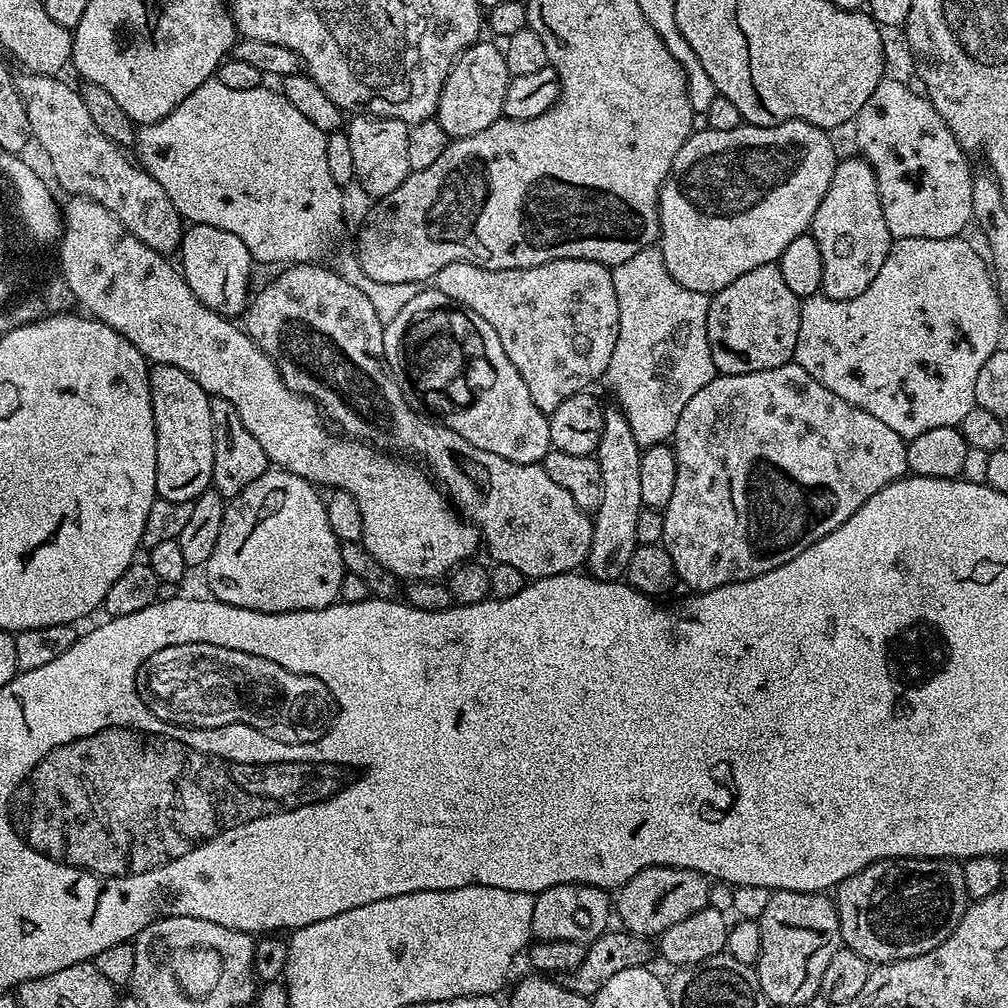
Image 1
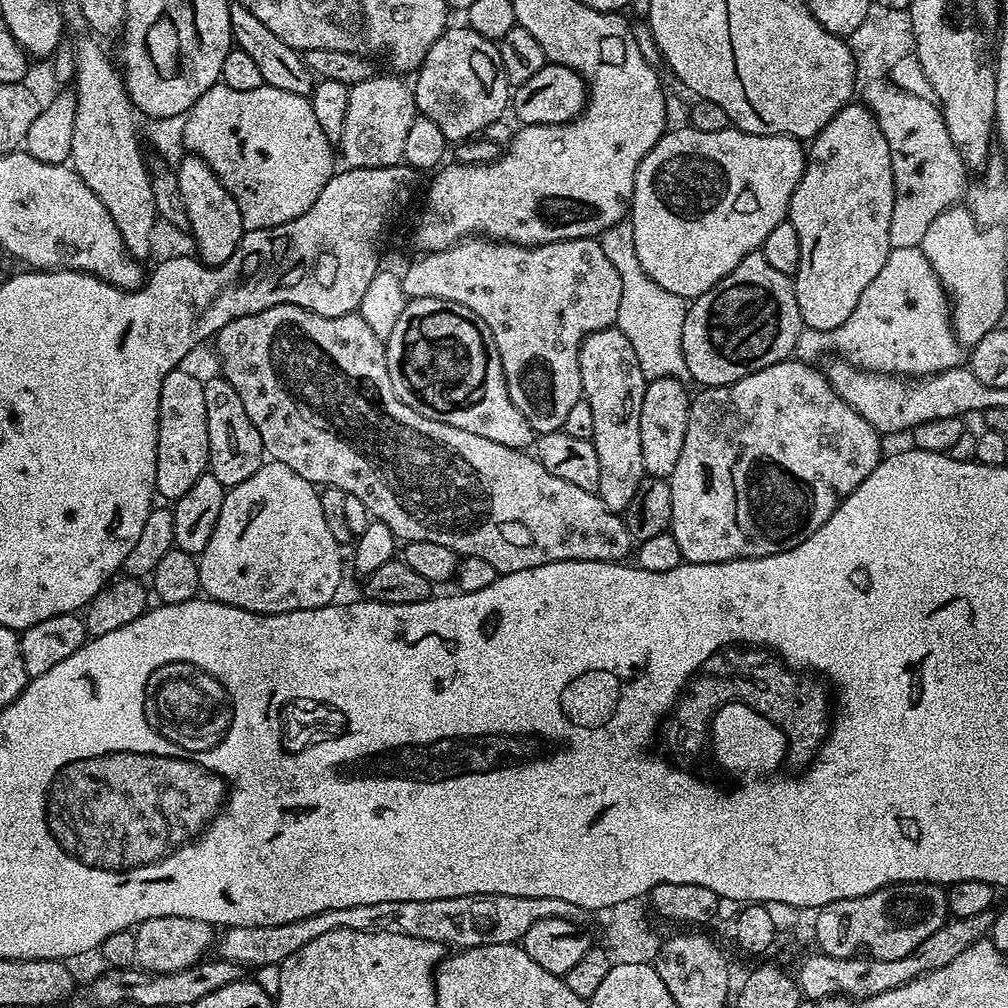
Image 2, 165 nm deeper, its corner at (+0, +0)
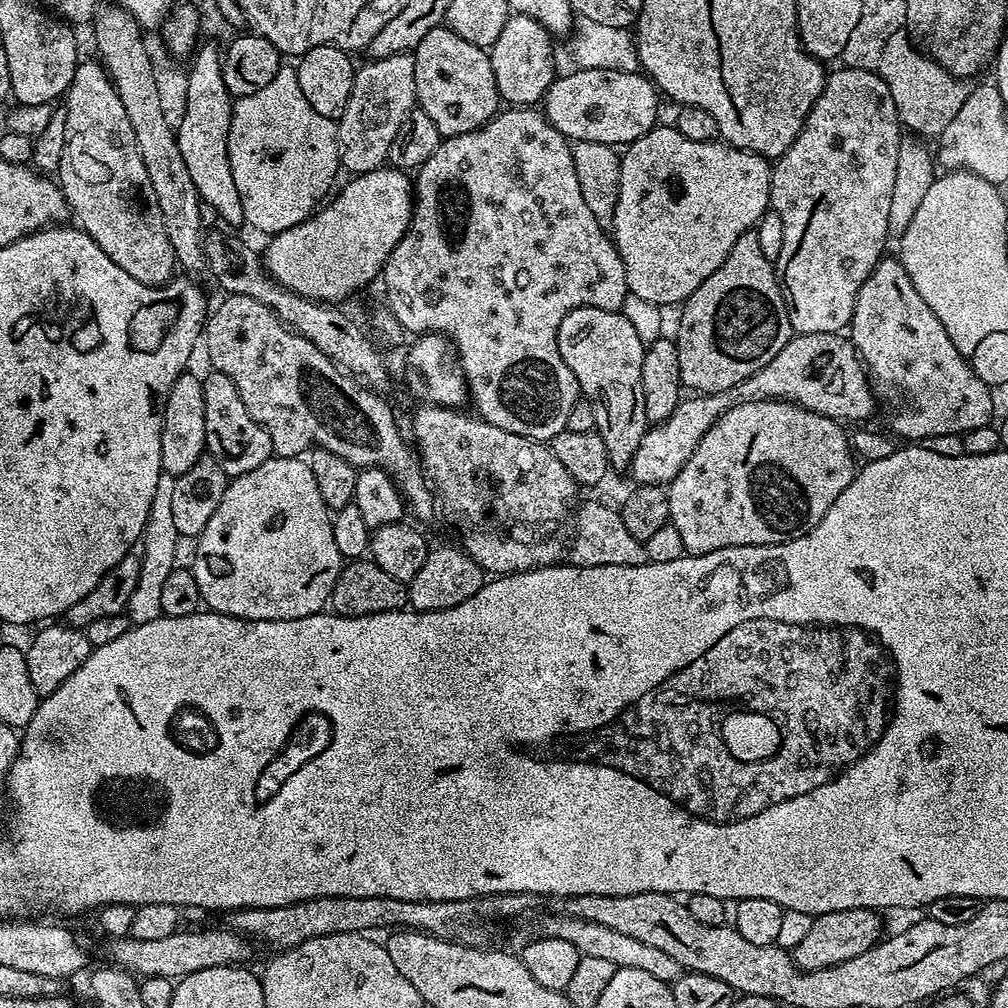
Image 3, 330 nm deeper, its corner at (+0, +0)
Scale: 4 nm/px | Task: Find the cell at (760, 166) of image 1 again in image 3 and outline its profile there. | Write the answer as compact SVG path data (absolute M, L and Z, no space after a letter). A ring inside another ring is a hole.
M674 126L651 128L645 136L627 145L620 158L620 189L618 190L614 218L610 225L610 235L622 258L622 266L626 270L629 293L646 302L661 306L676 303L679 305L687 300L690 294L694 294L694 290L698 290L698 286L702 286L702 282L706 278L710 278L710 274L714 274L714 270L718 270L722 266L722 262L726 258L726 254L730 254L734 242L738 242L738 238L742 238L742 234L753 231L756 223L764 217L765 212L769 211L772 203L772 170L773 165L757 152L747 152L744 148L735 148L721 139L710 142L694 142L690 138L685 138Z

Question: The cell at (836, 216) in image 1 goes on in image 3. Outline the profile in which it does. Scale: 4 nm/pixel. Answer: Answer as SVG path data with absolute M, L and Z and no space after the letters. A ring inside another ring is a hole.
M837 67L837 72L827 73L822 94L814 102L798 138L775 161L772 170L771 211L782 218L782 254L778 261L778 275L784 289L784 301L788 304L788 317L793 333L796 334L830 334L843 333L851 325L854 314L854 302L862 282L870 278L876 263L885 255L884 247L890 243L888 223L890 222L890 197L894 195L894 173L898 171L898 150L902 139L902 125L898 110L895 109L893 95L886 82L876 70L858 70L857 68Z

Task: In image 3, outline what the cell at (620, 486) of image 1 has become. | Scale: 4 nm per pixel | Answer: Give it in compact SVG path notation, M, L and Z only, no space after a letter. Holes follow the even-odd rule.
M575 308L562 318L562 326L558 326L558 354L562 354L562 362L570 366L581 397L594 406L594 431L606 442L608 467L613 473L627 473L631 469L634 454L650 427L642 398L645 347L623 311Z

